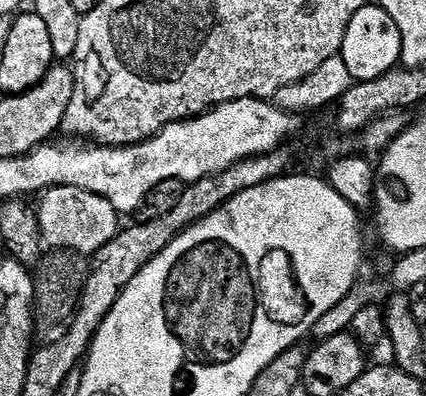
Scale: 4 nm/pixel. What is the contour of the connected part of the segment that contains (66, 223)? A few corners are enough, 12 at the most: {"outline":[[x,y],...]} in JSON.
{"outline":[[78,187],[36,204],[50,248],[92,257],[119,232],[119,213]]}

